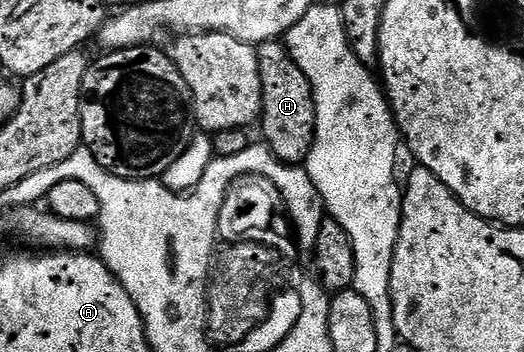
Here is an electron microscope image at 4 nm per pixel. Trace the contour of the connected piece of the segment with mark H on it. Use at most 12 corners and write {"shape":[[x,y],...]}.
{"shape":[[282,40],[257,52],[262,140],[302,166],[315,138],[309,79]]}

